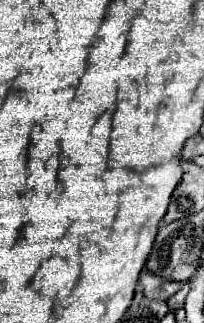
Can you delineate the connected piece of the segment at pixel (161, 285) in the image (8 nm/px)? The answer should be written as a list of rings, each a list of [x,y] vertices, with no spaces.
[[[143,268],[139,280],[143,284],[143,294],[151,300],[167,300],[169,296],[173,296],[181,288],[181,282],[167,280],[163,276],[155,276],[147,268]]]

